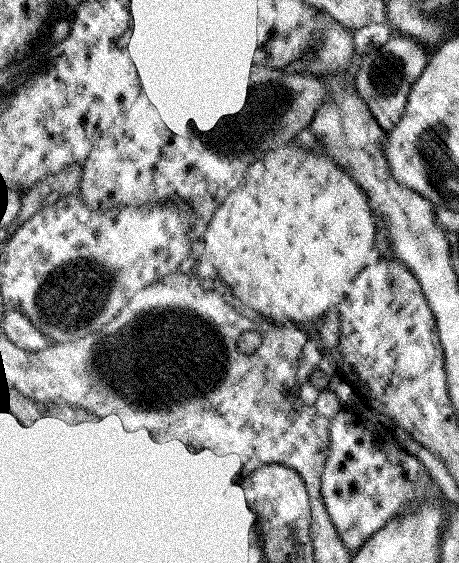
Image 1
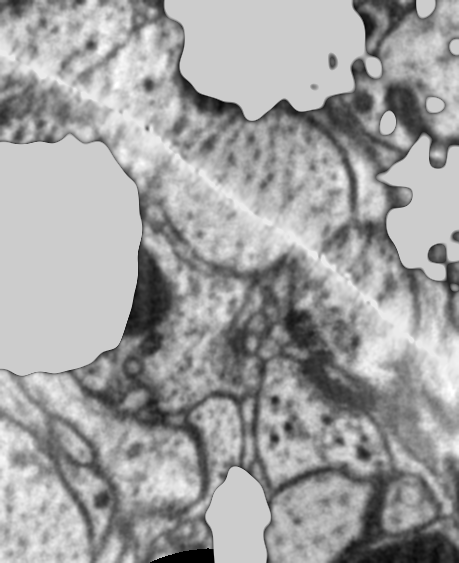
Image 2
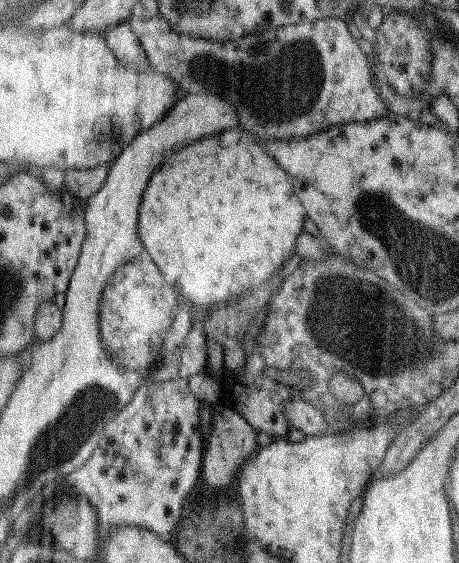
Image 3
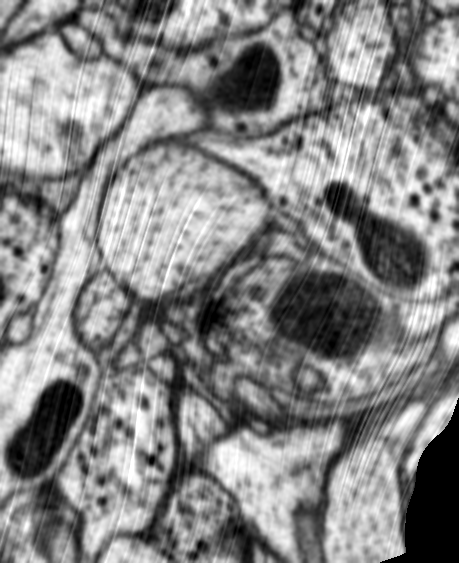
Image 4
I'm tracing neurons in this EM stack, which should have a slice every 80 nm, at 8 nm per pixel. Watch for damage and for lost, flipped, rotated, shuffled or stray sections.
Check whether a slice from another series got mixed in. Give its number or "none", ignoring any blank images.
none

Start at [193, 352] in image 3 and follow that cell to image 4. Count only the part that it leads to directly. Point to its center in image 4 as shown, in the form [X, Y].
[152, 342]

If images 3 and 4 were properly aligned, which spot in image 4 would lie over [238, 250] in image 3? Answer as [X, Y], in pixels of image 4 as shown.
[178, 250]

